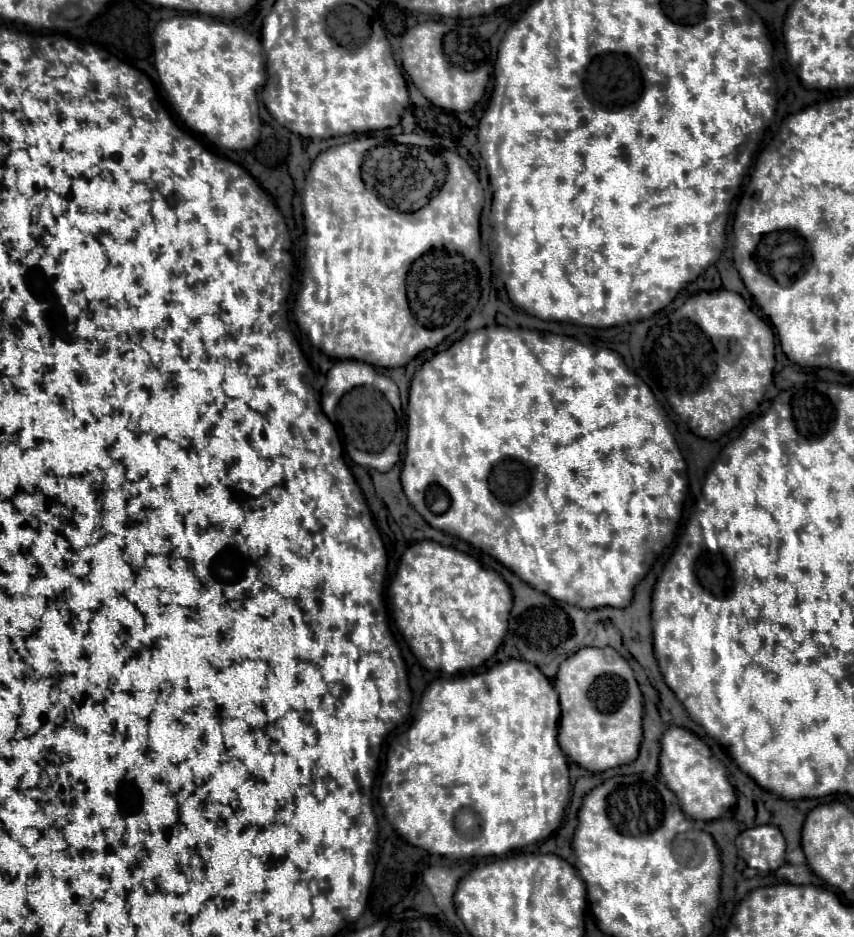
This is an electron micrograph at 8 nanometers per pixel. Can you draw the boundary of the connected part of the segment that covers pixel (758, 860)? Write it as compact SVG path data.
M760 825L746 829L744 833L738 835L736 847L740 857L758 871L776 871L782 867L784 861L784 851L786 843L778 827L772 825Z

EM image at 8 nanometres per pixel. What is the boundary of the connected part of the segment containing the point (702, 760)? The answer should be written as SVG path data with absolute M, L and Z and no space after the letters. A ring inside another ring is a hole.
M670 727L662 737L662 753L659 758L658 780L678 797L686 817L712 821L722 817L734 803L736 791L728 781L726 767L714 757L710 747L684 727Z

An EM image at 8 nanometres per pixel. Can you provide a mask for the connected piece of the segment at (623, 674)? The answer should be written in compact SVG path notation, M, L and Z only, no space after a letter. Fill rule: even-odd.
M584 647L562 661L554 687L560 695L560 749L582 769L600 773L620 765L628 765L638 757L642 743L642 693L634 679L634 671L612 647Z

